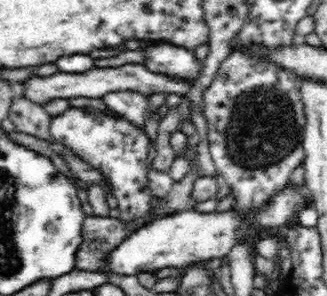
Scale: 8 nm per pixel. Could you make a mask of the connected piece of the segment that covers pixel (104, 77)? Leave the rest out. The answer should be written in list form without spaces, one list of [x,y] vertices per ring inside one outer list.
[[[142,63],[124,64],[118,67],[94,67],[86,72],[69,73],[57,71],[55,74],[46,77],[31,76],[22,85],[21,96],[35,102],[36,104],[46,104],[49,100],[60,98],[102,98],[107,92],[130,90],[142,93],[150,97],[157,92],[165,94],[174,93],[180,96],[186,94],[192,86],[194,80],[184,80],[183,78],[170,78],[169,76],[156,74]]]

